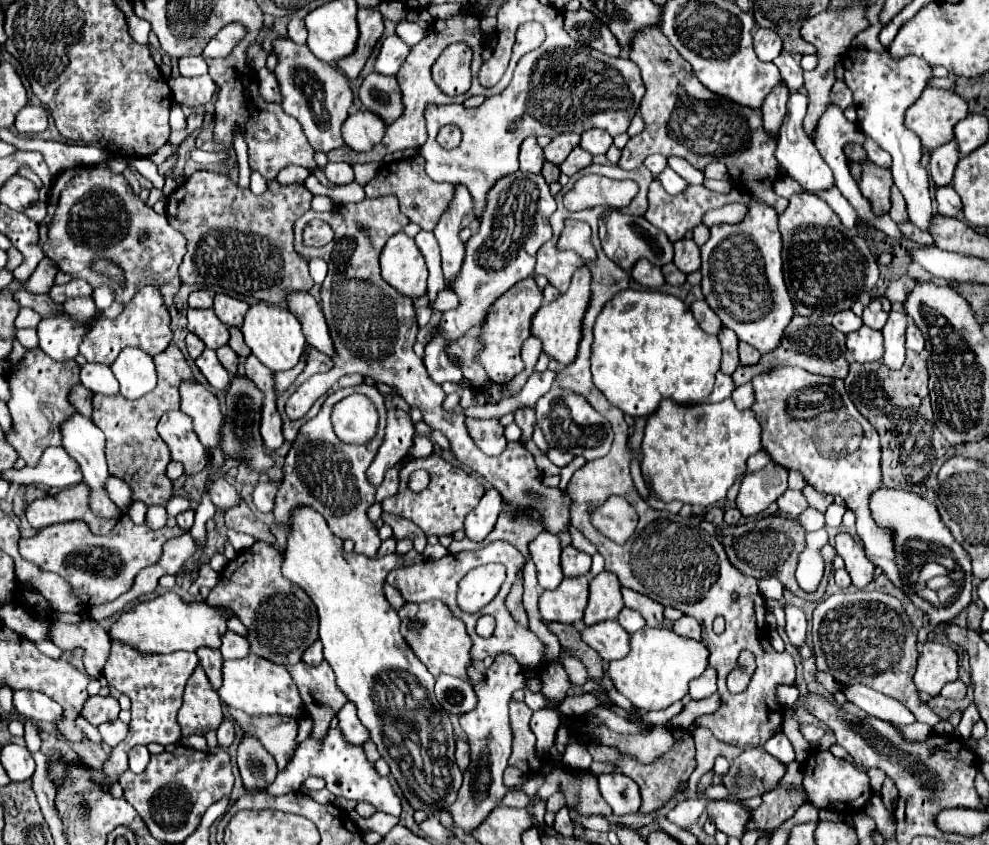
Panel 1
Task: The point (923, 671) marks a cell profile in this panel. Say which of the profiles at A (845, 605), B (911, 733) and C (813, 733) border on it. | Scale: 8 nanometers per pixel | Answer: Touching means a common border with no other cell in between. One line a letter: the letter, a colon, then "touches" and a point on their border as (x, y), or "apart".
A: touches (915, 670)
B: apart
C: apart

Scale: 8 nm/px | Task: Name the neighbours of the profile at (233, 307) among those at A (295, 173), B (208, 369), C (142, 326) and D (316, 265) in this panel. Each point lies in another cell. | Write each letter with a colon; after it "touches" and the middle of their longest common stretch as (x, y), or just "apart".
A: apart
B: apart
C: apart
D: apart

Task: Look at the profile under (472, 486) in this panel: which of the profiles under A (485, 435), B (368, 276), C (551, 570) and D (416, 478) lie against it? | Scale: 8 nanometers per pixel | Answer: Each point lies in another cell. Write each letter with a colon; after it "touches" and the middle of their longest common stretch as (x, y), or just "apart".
A: apart
B: touches (471, 472)
C: apart
D: touches (427, 485)

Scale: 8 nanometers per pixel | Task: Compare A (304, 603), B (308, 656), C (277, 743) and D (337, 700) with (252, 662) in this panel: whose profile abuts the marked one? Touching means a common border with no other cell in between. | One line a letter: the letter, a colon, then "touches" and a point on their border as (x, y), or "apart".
A: touches (268, 660)
B: apart
C: touches (261, 715)
D: touches (295, 686)

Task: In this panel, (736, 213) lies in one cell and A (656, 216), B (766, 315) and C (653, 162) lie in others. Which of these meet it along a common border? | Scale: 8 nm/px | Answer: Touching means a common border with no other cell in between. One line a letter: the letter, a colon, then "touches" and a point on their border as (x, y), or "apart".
A: touches (721, 207)
B: touches (731, 223)
C: apart

